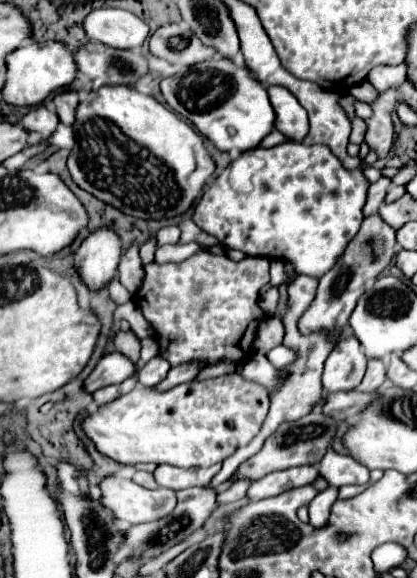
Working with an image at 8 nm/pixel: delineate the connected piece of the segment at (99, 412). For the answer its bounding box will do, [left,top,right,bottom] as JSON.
[81,374,269,468]

